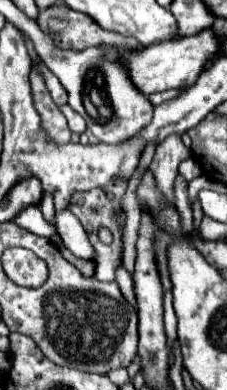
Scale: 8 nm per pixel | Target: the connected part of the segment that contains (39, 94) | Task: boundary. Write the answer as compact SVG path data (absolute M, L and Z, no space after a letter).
M32 62L32 70L30 70L30 84L32 84L32 98L34 98L34 106L40 114L40 126L44 130L44 134L56 142L56 144L68 144L70 142L70 128L66 124L66 118L64 114L60 112L60 108L54 104L48 88L46 88L46 82L44 82L44 76L42 72L38 70L38 64Z

